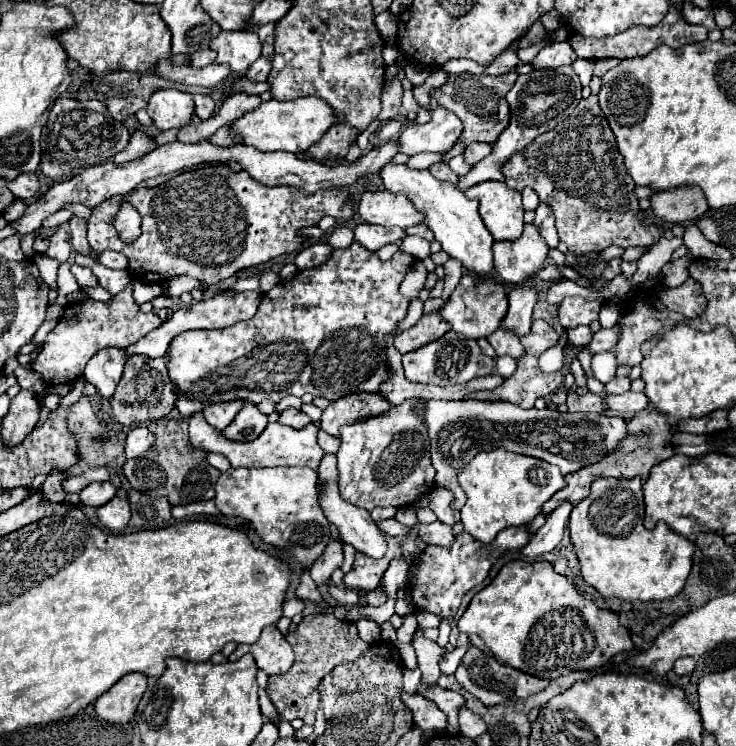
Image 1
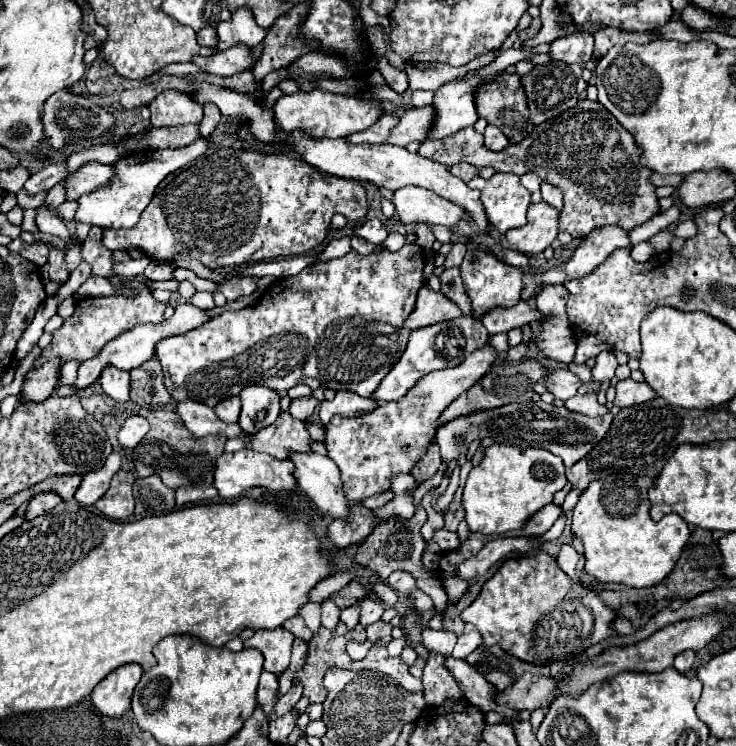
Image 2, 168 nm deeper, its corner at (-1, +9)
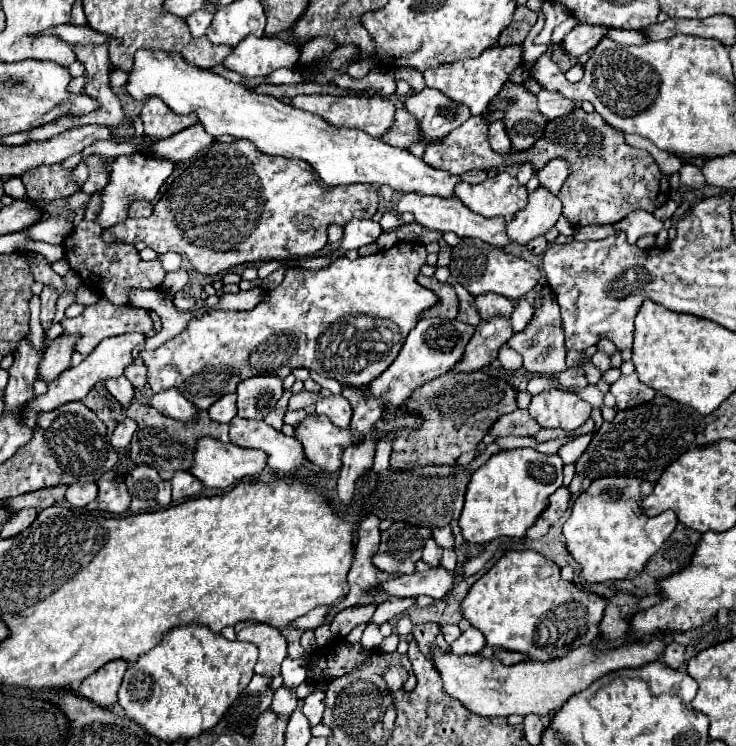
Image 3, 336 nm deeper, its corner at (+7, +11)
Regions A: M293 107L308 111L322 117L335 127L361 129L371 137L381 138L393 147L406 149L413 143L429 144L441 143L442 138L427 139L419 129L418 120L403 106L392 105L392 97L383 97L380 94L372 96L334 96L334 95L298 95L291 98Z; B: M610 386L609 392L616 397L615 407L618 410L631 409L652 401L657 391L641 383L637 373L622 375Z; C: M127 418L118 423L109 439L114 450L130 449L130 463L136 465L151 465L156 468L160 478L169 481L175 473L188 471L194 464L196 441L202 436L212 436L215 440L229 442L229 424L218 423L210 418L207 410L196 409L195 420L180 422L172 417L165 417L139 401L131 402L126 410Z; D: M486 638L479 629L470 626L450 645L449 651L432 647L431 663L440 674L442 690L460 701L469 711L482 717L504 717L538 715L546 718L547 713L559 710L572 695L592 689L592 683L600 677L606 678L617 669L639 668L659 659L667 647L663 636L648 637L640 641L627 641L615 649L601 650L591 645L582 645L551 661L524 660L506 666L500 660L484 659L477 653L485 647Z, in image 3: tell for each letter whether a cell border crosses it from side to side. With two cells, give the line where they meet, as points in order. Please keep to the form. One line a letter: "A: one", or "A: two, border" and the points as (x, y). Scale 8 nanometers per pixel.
A: two, border (397, 107), (392, 125), (381, 138)
B: one
C: two, border (127, 418), (131, 418), (136, 423), (129, 447)
D: two, border (450, 650), (458, 654), (476, 654)

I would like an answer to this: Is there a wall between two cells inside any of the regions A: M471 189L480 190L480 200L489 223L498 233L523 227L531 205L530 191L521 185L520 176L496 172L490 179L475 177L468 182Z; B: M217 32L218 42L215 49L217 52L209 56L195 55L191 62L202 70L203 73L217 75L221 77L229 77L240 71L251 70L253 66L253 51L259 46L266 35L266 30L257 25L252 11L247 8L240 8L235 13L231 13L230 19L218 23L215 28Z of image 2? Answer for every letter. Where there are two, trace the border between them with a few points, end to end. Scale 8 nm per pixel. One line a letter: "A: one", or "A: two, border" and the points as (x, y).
A: one
B: two, border (251, 50), (245, 44), (240, 43), (217, 52)

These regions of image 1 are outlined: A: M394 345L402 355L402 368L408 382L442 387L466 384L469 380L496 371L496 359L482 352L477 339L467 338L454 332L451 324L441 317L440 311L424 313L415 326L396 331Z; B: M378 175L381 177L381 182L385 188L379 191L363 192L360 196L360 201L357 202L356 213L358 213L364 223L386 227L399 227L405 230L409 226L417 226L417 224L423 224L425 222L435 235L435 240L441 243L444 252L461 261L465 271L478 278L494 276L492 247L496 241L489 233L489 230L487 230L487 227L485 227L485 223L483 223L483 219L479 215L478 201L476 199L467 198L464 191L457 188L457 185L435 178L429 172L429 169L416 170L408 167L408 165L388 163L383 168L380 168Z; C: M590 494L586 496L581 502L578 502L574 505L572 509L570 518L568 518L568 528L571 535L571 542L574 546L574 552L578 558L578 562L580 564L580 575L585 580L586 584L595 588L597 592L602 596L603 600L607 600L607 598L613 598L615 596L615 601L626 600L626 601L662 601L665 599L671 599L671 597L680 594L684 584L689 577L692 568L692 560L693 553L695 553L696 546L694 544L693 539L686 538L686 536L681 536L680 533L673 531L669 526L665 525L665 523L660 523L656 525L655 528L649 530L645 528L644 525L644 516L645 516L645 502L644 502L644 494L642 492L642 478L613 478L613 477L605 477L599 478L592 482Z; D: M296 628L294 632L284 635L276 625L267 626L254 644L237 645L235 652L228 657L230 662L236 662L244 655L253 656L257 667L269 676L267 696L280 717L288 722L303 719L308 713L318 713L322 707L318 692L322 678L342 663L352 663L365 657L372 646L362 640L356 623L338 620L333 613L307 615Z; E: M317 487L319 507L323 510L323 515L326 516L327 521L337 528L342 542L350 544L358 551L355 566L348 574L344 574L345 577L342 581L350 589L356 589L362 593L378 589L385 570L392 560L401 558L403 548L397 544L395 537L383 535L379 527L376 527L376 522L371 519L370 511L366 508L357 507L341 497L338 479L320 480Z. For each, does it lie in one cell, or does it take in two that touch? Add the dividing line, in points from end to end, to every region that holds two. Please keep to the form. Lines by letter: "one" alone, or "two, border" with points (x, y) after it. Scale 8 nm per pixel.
A: two, border (452, 329), (446, 331), (440, 337), (402, 355)
B: two, border (383, 189), (404, 194), (424, 214), (425, 221)
C: one
D: two, border (286, 635), (285, 638), (293, 650), (293, 662), (287, 671), (272, 674), (269, 677)
E: two, border (387, 536), (385, 539), (387, 547), (381, 557), (376, 558), (361, 552), (358, 553)

